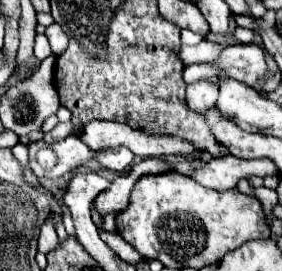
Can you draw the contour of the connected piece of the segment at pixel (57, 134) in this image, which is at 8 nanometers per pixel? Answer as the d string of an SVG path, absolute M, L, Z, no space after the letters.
M59 122L53 130L51 130L48 133L45 133L43 136L43 140L47 144L53 144L55 142L58 142L60 140L63 140L63 138L67 138L67 134L71 132L71 122L67 122L67 124L63 124L63 122Z

